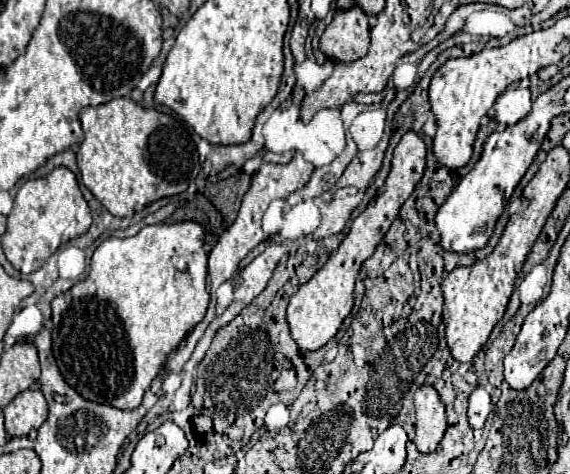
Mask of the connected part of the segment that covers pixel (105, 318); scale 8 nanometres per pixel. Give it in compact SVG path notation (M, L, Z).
M178 222L178 224L154 224L154 226L144 226L136 236L132 238L108 238L104 240L92 254L92 270L90 274L74 284L70 290L66 290L64 294L56 296L52 300L52 354L56 358L56 366L60 368L60 374L64 376L64 380L68 382L70 388L74 388L84 400L96 402L96 404L108 404L120 410L134 410L140 406L144 392L148 390L150 382L158 376L162 362L166 360L166 356L178 348L178 344L186 338L186 334L190 334L194 330L196 324L200 324L200 320L206 314L208 308L208 300L210 294L206 292L206 260L208 254L204 252L204 228L198 222Z

